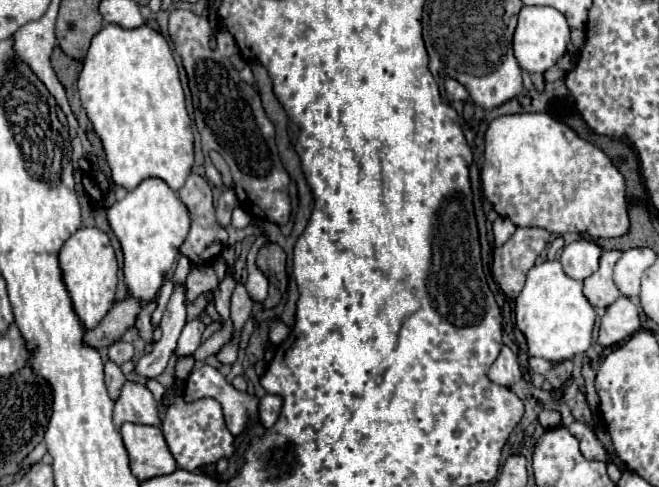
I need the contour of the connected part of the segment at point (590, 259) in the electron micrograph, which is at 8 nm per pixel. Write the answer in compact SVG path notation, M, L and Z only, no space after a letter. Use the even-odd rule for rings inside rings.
M574 241L562 249L560 263L564 267L564 273L572 279L584 281L594 271L598 271L598 259L602 249L594 241Z

